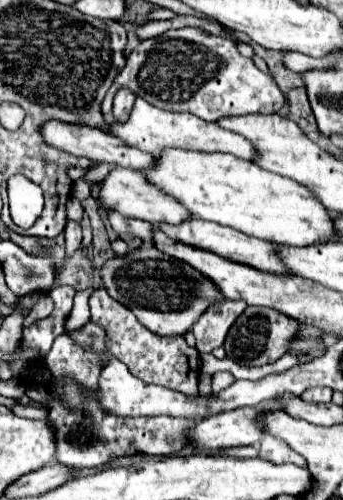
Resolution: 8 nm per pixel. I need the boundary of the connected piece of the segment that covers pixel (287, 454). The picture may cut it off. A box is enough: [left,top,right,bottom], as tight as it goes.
[259,435,307,467]

